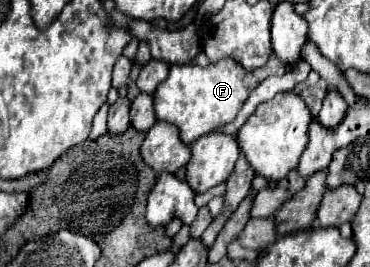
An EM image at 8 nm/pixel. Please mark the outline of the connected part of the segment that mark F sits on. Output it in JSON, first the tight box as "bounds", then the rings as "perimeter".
{"bounds":[154,59,248,145],"perimeter":[[[222,59],[210,67],[200,65],[174,65],[168,77],[154,91],[154,113],[158,121],[166,121],[178,127],[182,143],[190,145],[194,139],[216,131],[236,119],[242,103],[248,97],[244,87],[246,71],[232,59]]]}

